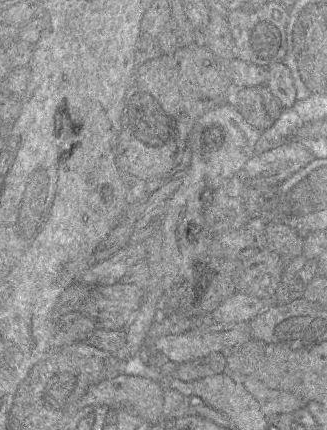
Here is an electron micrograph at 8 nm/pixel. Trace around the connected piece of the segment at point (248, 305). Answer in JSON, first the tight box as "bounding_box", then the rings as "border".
{"bounding_box":[212,292,274,324],"border":[[[236,292],[212,313],[214,324],[249,322],[264,310],[274,305],[274,299],[260,299]]]}

